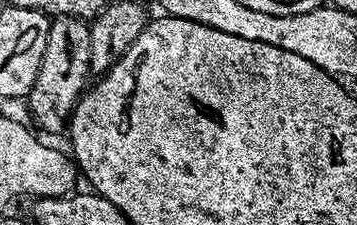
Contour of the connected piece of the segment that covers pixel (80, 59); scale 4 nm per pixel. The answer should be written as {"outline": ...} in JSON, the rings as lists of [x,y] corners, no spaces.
{"outline":[[[73,16],[52,17],[49,36],[45,40],[45,56],[41,56],[37,80],[25,99],[27,110],[31,113],[30,121],[36,131],[47,135],[59,134],[62,130],[64,133],[68,129],[75,106],[88,89],[87,78],[90,74],[88,23]]]}

